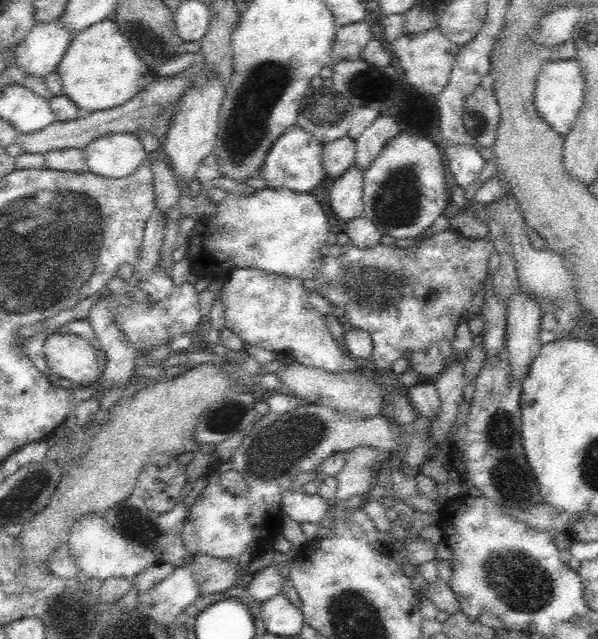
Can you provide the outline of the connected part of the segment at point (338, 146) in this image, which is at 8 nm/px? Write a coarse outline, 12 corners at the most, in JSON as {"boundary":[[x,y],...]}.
{"boundary":[[350,136],[324,144],[326,176],[339,178],[354,165]]}

